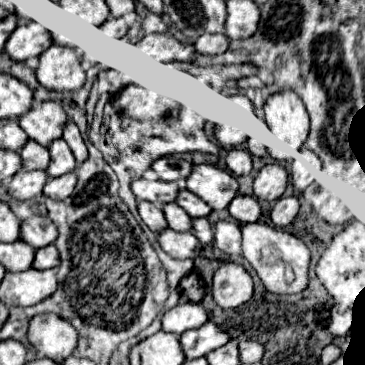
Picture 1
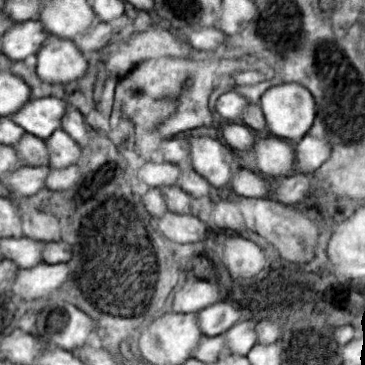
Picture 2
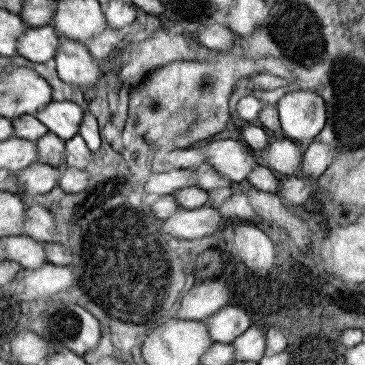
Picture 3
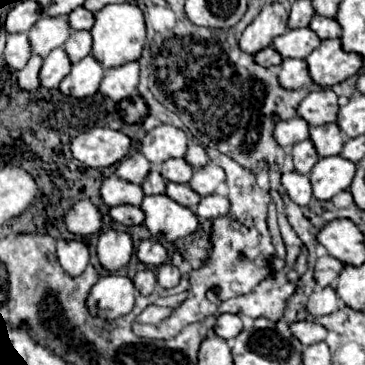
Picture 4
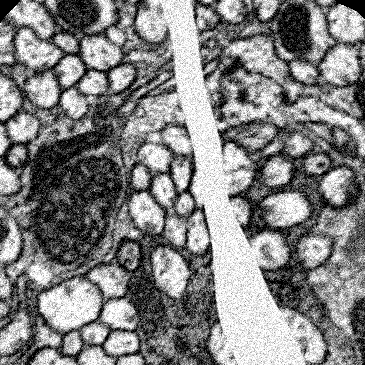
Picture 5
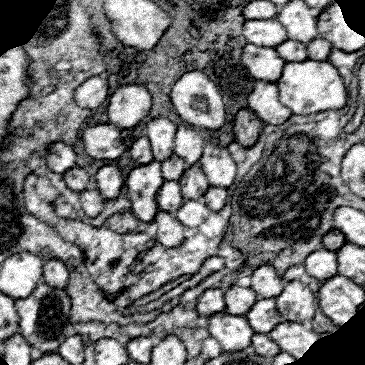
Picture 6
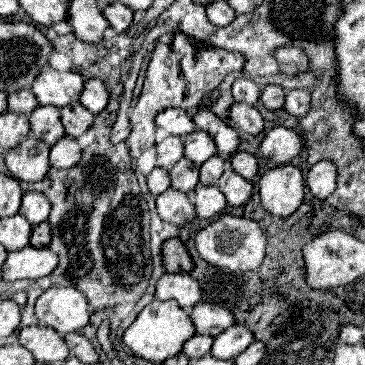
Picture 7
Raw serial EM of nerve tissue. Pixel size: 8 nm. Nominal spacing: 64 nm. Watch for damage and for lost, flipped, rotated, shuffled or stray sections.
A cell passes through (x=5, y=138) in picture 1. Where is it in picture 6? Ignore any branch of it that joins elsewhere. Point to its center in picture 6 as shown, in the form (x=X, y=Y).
(x=262, y=343)

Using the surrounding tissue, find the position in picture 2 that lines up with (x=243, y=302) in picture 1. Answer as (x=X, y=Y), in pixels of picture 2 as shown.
(x=261, y=279)

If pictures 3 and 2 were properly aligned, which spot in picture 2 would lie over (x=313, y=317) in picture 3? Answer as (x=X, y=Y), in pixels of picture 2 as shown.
(x=304, y=313)

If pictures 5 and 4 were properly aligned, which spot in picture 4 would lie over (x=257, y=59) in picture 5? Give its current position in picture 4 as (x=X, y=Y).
(x=267, y=298)

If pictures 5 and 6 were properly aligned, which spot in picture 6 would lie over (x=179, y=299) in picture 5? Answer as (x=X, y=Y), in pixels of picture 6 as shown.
(x=188, y=68)

